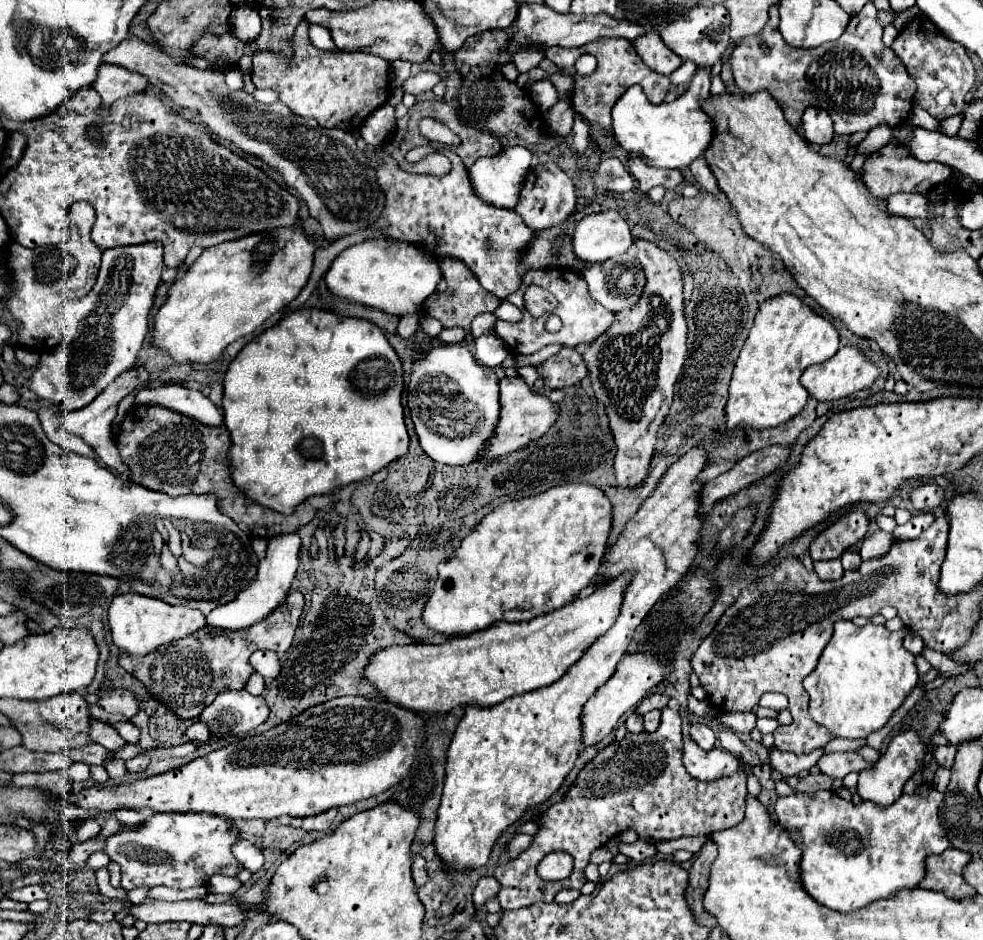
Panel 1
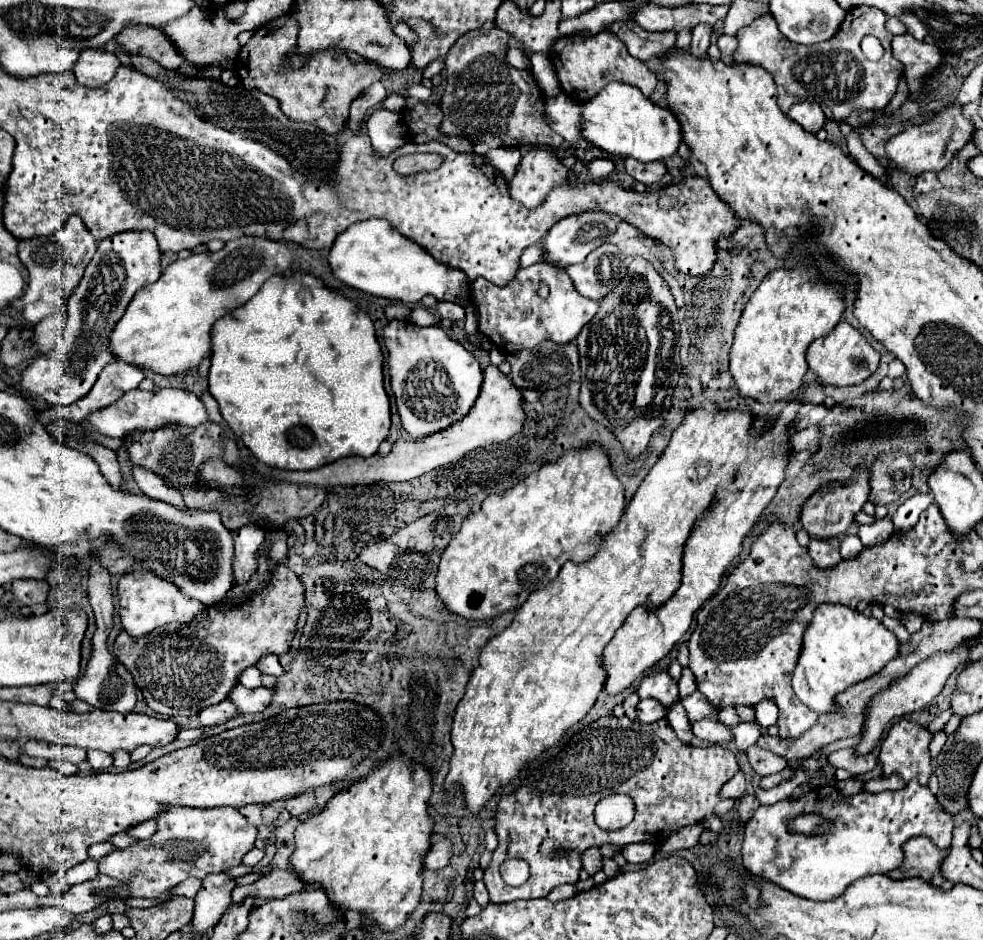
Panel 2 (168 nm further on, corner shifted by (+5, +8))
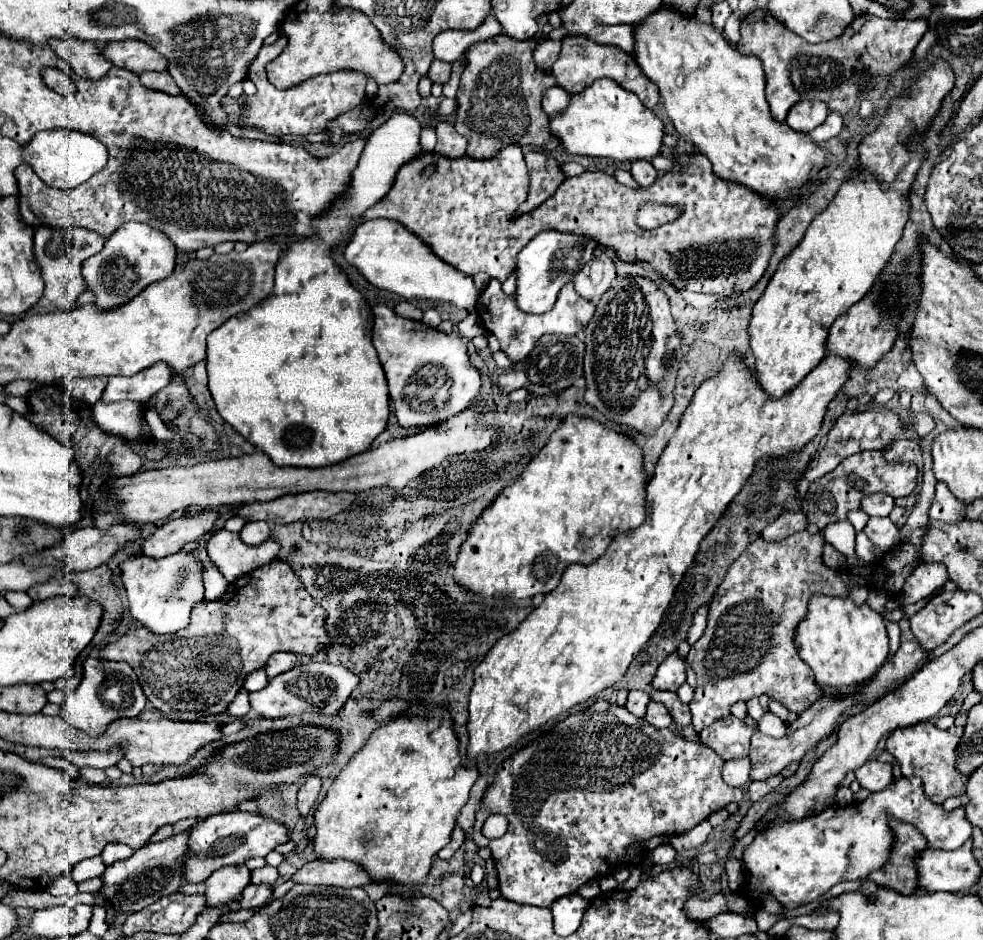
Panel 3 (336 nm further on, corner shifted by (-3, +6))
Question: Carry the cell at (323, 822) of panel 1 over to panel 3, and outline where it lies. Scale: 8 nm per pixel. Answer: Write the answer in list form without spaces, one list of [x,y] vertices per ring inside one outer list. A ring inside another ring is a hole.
[[[311,774],[311,778],[305,780],[305,784],[301,786],[299,796],[297,796],[297,808],[299,808],[299,812],[301,812],[303,816],[309,814],[311,806],[313,806],[315,800],[317,800],[319,790],[321,790],[321,778],[315,776],[315,774]]]

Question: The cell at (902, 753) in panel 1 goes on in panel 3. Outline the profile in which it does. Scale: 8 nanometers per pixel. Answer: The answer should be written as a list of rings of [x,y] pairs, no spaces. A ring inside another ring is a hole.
[[[921,722],[909,728],[899,728],[887,738],[887,752],[895,756],[895,760],[901,766],[903,776],[921,776],[925,794],[933,802],[943,802],[949,796],[961,796],[965,792],[965,782],[961,774],[955,770],[955,748],[959,744],[959,738],[963,734],[963,728],[957,726],[955,730],[939,730],[933,722]]]

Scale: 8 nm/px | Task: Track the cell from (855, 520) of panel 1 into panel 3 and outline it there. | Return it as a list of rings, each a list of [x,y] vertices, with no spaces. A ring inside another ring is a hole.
[[[869,450],[861,454],[853,454],[849,458],[845,458],[833,472],[825,474],[823,478],[819,478],[817,482],[811,484],[805,500],[803,500],[803,512],[807,514],[807,520],[817,524],[819,530],[825,530],[825,526],[847,520],[847,512],[849,510],[857,510],[861,508],[861,498],[863,496],[871,496],[877,492],[901,498],[901,496],[909,496],[915,490],[915,464],[911,462],[895,462],[889,464],[885,462],[883,454],[877,450]]]

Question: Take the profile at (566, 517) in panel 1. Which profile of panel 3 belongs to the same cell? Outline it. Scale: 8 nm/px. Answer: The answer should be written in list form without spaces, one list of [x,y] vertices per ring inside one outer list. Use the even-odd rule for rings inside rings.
[[[569,414],[565,418],[565,422],[559,426],[559,430],[553,432],[553,436],[549,438],[549,444],[537,454],[533,456],[531,464],[523,470],[523,474],[519,476],[519,480],[511,486],[507,486],[497,498],[495,502],[483,510],[483,514],[473,522],[469,538],[461,544],[461,550],[457,554],[457,562],[453,566],[453,578],[457,578],[457,584],[473,594],[479,596],[509,596],[513,594],[513,598],[517,600],[525,600],[525,598],[533,598],[535,594],[549,594],[551,590],[557,588],[561,574],[567,566],[571,564],[589,564],[595,562],[597,558],[601,558],[605,554],[605,550],[609,548],[609,544],[613,542],[613,536],[629,532],[629,528],[637,528],[641,522],[645,520],[645,472],[643,472],[643,452],[641,448],[625,434],[619,434],[607,426],[603,426],[601,422],[587,418],[587,416],[577,416],[577,414]]]

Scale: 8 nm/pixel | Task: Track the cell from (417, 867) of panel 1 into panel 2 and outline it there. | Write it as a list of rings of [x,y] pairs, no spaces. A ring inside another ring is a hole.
[[[447,838],[445,840],[435,840],[433,846],[431,846],[431,852],[427,852],[427,856],[425,856],[425,868],[427,870],[437,870],[437,868],[447,866],[449,860],[451,860],[451,852],[453,852],[453,846]]]

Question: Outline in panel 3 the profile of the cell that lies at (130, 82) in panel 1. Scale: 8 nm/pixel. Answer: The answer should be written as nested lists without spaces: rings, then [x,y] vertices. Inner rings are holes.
[[[77,38],[55,40],[51,42],[51,48],[61,58],[65,58],[81,78],[89,80],[103,78],[113,66],[109,60],[101,58],[101,50],[93,42],[81,42]]]

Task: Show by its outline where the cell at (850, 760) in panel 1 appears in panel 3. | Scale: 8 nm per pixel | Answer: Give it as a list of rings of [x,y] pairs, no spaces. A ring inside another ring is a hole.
[[[869,760],[865,766],[855,770],[855,776],[857,776],[861,788],[867,788],[871,792],[883,790],[885,786],[889,786],[893,782],[891,766],[879,762],[879,760]]]

